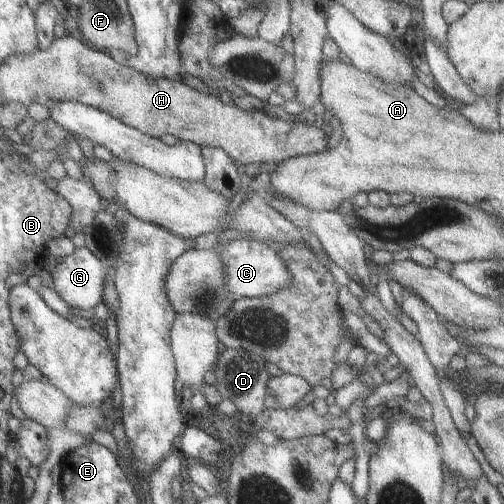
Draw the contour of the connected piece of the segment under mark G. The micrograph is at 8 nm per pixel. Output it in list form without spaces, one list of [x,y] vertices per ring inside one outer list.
[[[75,247],[50,274],[53,290],[71,308],[91,310],[101,302],[107,268],[87,247]]]

